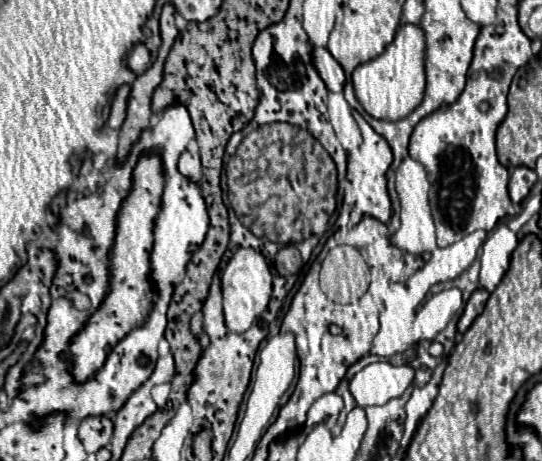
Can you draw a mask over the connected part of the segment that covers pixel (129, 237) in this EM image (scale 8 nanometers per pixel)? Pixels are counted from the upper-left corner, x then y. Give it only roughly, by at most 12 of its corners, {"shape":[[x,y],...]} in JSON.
{"shape":[[139,156],[117,212],[109,292],[71,338],[77,384],[141,326],[159,292],[149,254],[165,172]]}

